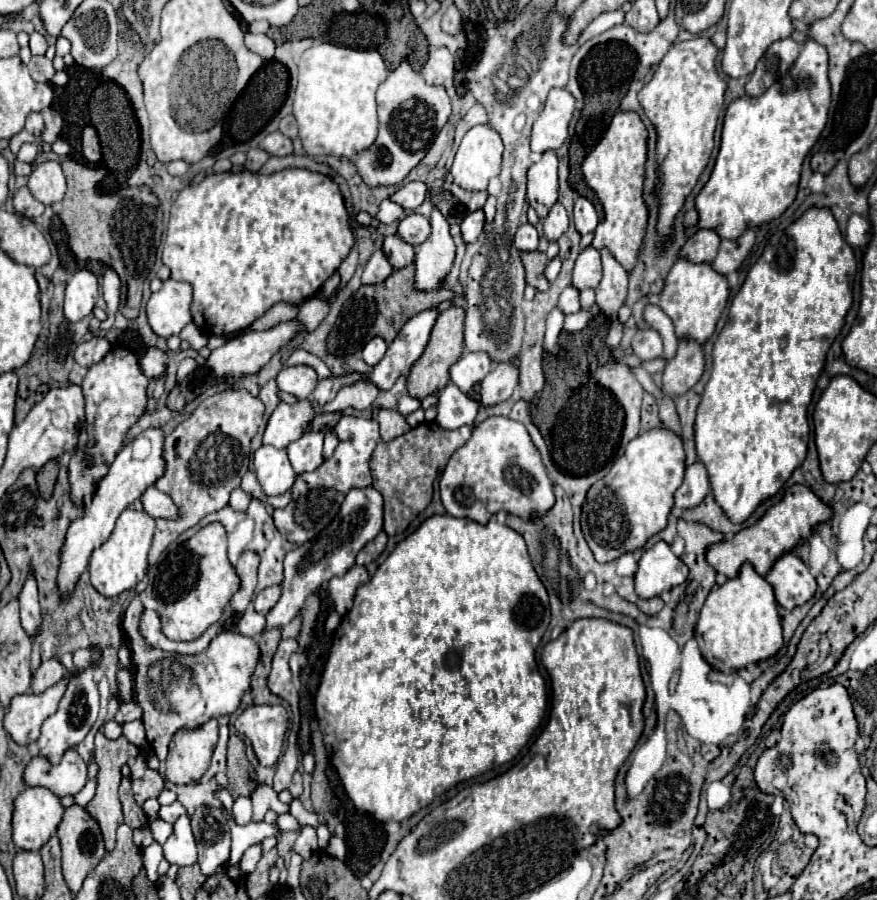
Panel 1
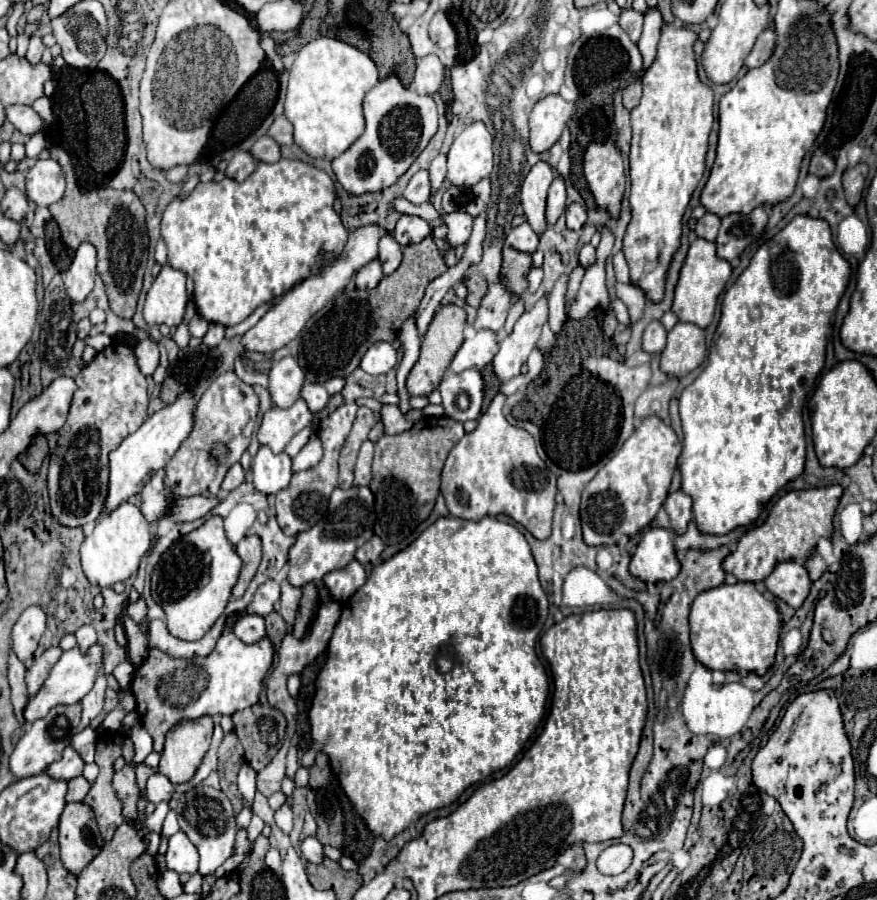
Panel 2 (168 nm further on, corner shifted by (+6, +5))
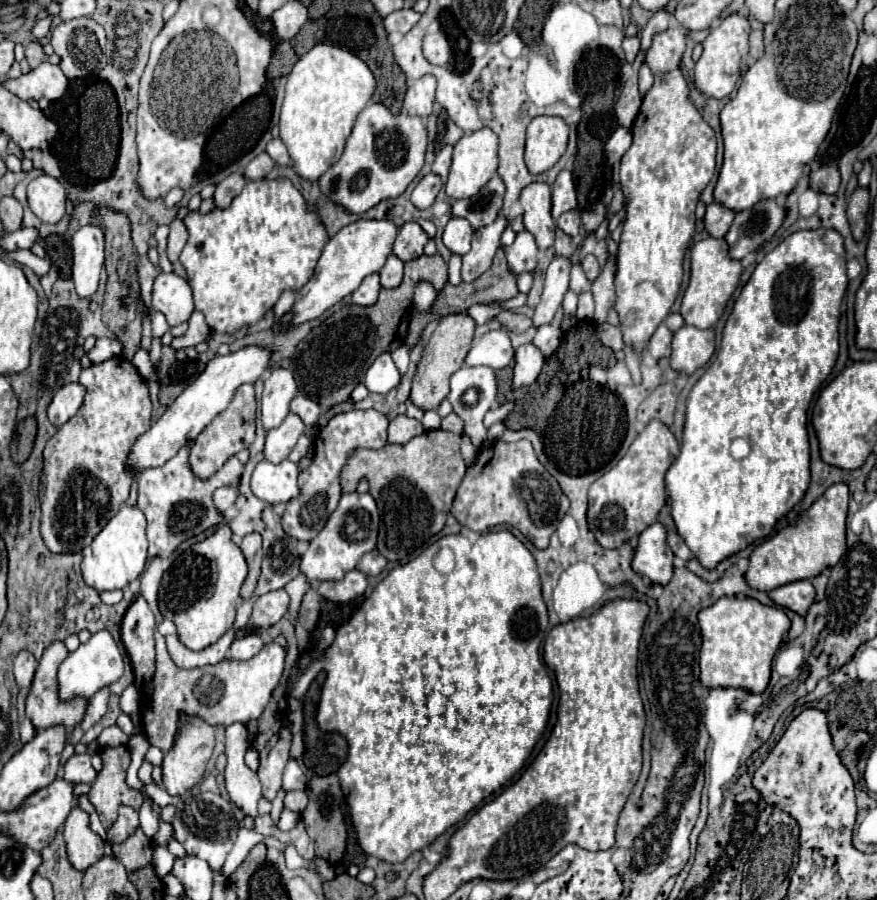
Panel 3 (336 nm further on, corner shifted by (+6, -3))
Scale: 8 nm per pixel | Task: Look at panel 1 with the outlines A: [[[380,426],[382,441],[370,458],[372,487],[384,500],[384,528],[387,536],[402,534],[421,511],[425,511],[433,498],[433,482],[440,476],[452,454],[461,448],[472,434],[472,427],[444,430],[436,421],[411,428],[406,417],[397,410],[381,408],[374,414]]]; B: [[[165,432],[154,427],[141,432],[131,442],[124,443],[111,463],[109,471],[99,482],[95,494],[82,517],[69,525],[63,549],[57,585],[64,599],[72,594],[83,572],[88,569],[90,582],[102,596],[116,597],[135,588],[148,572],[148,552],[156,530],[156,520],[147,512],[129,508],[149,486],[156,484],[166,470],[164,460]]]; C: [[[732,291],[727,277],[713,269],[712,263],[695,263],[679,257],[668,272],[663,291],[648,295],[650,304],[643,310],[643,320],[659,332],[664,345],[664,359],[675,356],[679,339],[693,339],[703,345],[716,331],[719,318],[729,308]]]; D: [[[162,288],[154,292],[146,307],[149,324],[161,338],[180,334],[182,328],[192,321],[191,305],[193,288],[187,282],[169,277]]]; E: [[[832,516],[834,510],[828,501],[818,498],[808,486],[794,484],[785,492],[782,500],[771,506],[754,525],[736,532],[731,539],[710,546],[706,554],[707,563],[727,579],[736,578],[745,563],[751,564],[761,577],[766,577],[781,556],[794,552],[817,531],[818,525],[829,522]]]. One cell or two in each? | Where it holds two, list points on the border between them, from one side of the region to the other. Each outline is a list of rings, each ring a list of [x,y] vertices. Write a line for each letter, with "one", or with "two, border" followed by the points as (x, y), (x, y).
A: two, border (411, 429), (397, 437), (382, 441)
B: two, border (128, 508), (118, 516), (106, 540), (90, 554), (87, 564), (88, 568)
C: two, border (650, 303), (655, 304), (670, 319), (678, 339)
D: one
E: one

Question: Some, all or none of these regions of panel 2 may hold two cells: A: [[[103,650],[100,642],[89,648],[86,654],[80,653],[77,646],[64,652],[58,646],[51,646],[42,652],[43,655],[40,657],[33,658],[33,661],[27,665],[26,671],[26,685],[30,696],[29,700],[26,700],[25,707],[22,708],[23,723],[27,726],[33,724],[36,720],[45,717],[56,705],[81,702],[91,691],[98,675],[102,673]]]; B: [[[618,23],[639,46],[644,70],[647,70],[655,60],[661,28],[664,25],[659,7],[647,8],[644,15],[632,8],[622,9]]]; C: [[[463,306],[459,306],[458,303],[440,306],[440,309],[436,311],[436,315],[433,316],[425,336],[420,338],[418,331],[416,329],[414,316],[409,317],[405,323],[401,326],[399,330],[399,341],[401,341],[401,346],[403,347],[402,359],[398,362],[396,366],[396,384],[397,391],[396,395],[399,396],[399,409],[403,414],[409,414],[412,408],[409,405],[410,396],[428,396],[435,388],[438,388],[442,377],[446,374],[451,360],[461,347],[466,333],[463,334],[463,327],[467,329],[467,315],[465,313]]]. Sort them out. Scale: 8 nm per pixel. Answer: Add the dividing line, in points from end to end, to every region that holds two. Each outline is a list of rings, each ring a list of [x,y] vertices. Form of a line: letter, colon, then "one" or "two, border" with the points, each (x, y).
A: two, border (64, 652), (50, 669), (38, 690), (30, 696)
B: two, border (644, 15), (641, 33), (636, 43)
C: two, border (422, 338), (416, 361), (405, 380), (405, 387), (409, 396)

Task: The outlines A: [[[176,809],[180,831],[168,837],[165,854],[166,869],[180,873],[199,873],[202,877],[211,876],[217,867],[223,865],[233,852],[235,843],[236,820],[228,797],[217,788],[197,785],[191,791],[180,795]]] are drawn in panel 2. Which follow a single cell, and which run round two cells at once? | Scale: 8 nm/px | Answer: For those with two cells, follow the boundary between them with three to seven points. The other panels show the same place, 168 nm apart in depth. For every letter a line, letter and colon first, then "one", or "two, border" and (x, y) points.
A: two, border (180, 829), (196, 849), (199, 856), (197, 872)

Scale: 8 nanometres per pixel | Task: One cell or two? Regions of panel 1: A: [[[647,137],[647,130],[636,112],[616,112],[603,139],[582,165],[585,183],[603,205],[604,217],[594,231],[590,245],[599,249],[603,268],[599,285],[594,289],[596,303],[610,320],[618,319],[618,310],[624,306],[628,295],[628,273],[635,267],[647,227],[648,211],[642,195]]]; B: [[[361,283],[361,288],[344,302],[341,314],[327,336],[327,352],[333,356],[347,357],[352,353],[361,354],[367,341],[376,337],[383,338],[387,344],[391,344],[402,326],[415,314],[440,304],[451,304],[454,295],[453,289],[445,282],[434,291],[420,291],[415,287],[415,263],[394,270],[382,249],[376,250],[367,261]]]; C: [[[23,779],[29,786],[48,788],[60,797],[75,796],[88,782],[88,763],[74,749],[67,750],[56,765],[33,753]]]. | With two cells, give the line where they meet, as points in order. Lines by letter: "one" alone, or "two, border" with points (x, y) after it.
A: two, border (599, 249), (605, 247), (627, 273)
B: two, border (394, 270), (379, 283), (362, 285)
C: one

